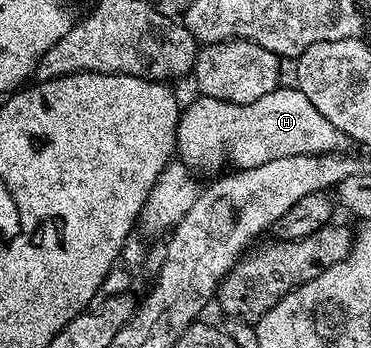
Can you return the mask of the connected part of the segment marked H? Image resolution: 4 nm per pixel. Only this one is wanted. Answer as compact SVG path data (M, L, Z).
M280 87L269 95L261 95L253 103L238 105L221 99L213 99L202 95L196 96L191 106L184 108L179 115L175 148L178 160L188 169L199 173L215 173L226 161L232 161L236 170L261 167L261 163L269 163L273 159L289 159L293 155L321 155L322 153L347 153L353 142L345 134L333 127L299 88Z

